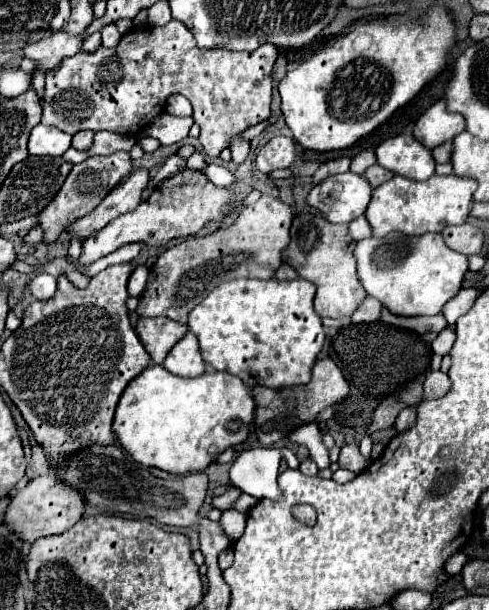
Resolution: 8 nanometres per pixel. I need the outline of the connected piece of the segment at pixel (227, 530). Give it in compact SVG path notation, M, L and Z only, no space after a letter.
M228 509L222 513L220 519L220 527L224 531L224 535L234 543L238 539L238 535L244 533L246 526L246 515L238 513L235 509Z

